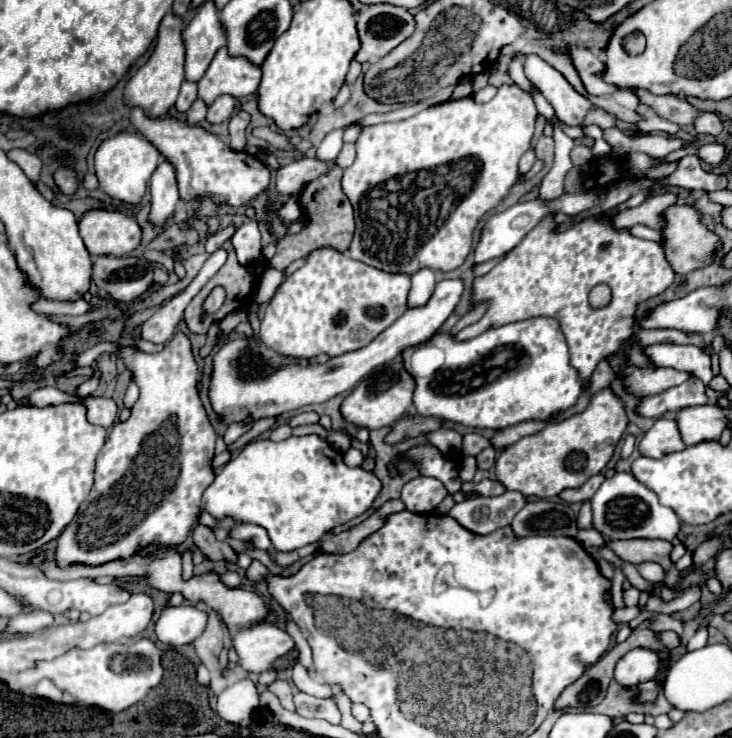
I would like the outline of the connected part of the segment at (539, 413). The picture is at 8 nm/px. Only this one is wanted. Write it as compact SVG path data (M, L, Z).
M543 316L487 330L479 338L471 338L467 342L457 342L449 334L439 334L419 346L407 348L403 352L403 360L405 370L417 382L413 404L421 416L435 416L473 428L499 430L525 420L547 420L555 412L571 408L581 396L583 386L577 370L569 364L567 342L557 320Z

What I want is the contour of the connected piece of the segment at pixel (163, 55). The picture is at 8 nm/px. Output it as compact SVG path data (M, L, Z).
M167 12L163 20L161 20L161 26L159 26L157 48L155 48L153 56L147 60L145 66L141 66L137 70L137 74L125 86L123 102L129 108L139 106L139 108L145 110L145 114L149 118L161 118L161 116L165 116L171 110L171 106L175 106L175 100L177 100L177 94L179 94L179 86L185 80L185 72L183 72L185 48L183 48L183 40L181 40L181 32L183 32L181 18L175 16L173 12Z

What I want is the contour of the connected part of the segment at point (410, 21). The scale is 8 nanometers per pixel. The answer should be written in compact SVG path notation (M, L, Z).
M371 4L357 12L361 50L355 60L375 62L397 48L415 32L415 18L407 8L393 4Z

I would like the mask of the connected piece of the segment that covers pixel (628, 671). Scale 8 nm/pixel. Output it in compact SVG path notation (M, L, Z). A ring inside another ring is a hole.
M635 648L627 652L615 666L615 680L623 688L637 688L657 676L659 656L647 648Z

